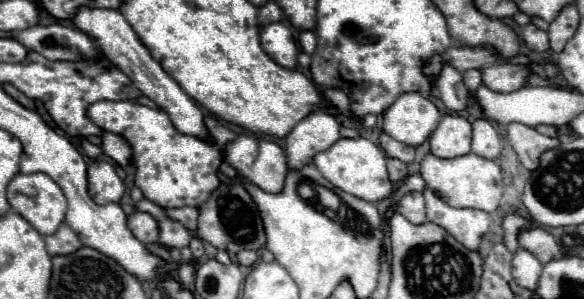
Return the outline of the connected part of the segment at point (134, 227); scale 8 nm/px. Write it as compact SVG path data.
M134 212L128 216L128 228L142 244L158 244L158 224L146 212Z

